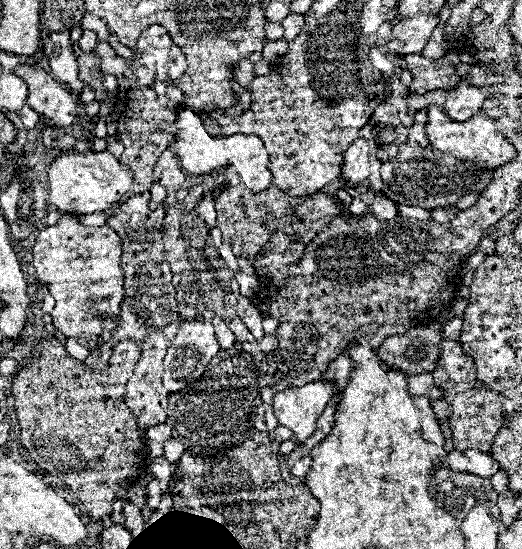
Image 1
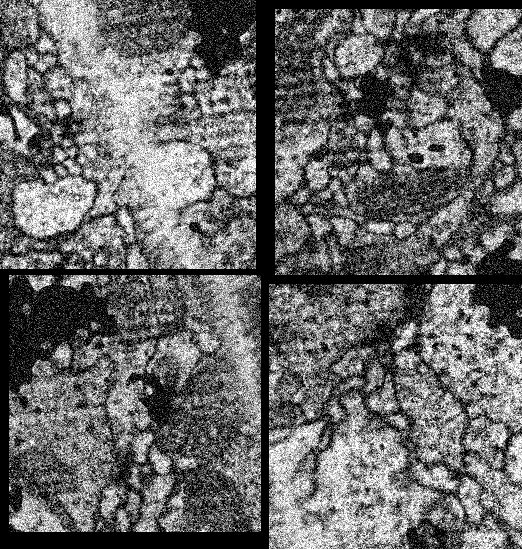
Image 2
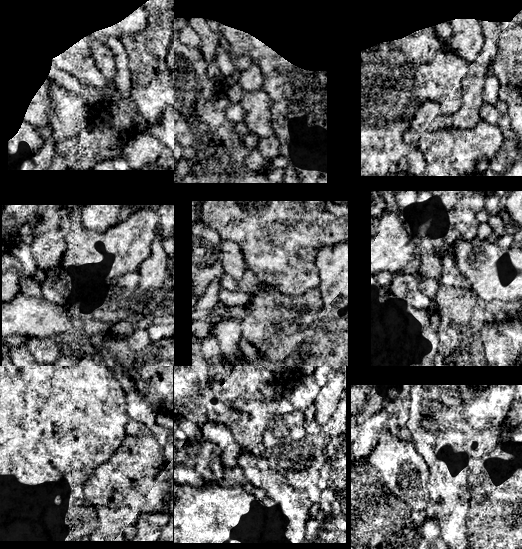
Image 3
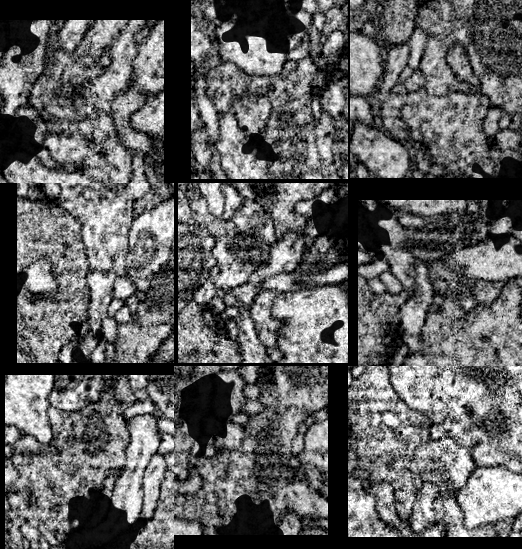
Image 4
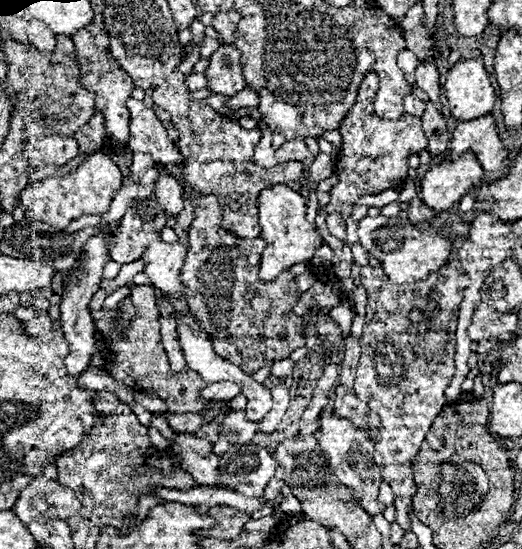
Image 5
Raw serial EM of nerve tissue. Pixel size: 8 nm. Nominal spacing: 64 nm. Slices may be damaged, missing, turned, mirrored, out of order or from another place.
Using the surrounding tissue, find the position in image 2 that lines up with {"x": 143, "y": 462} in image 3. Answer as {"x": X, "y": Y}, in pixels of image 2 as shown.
{"x": 406, "y": 384}

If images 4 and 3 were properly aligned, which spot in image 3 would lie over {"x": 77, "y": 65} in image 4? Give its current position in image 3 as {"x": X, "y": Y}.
{"x": 95, "y": 84}

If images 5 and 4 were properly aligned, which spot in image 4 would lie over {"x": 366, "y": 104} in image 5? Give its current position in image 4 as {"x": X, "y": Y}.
{"x": 462, "y": 77}

